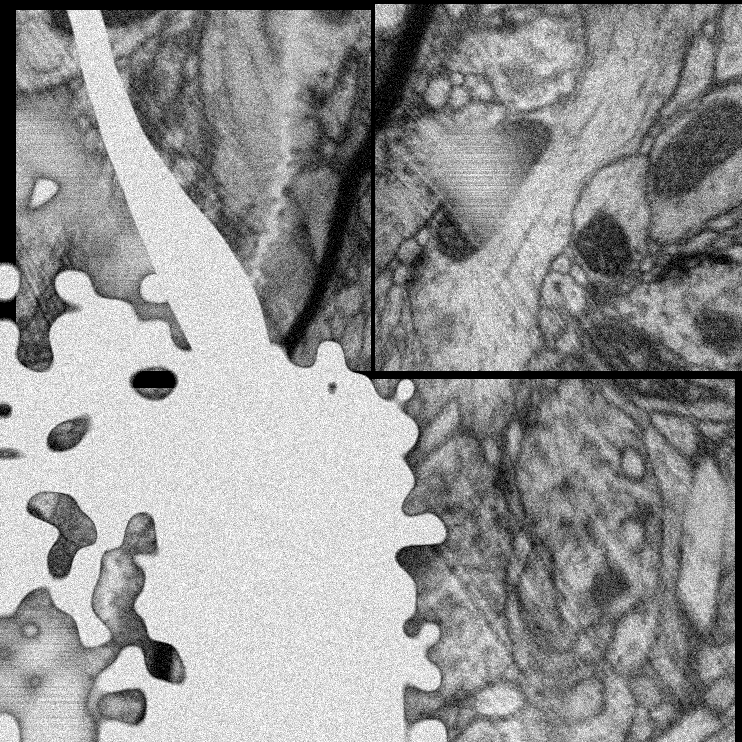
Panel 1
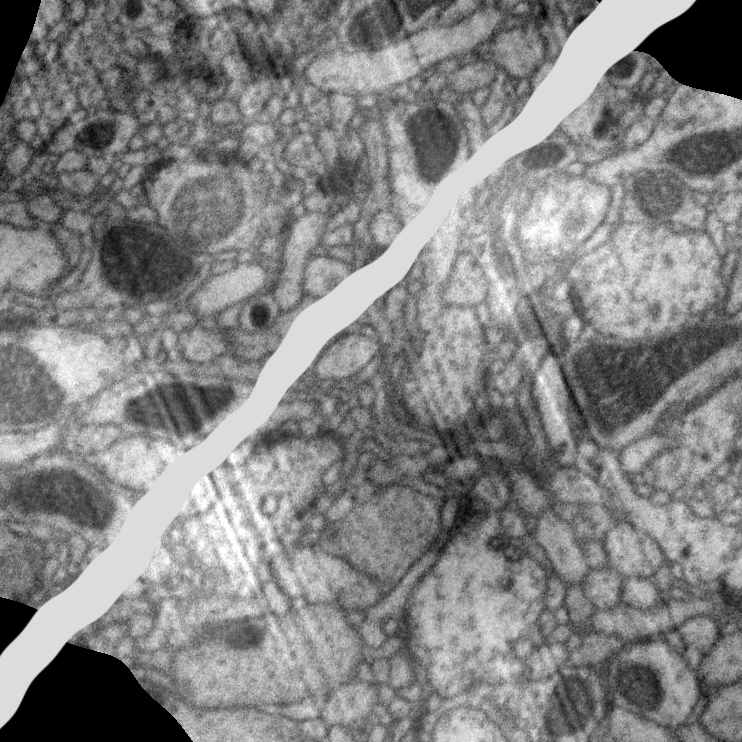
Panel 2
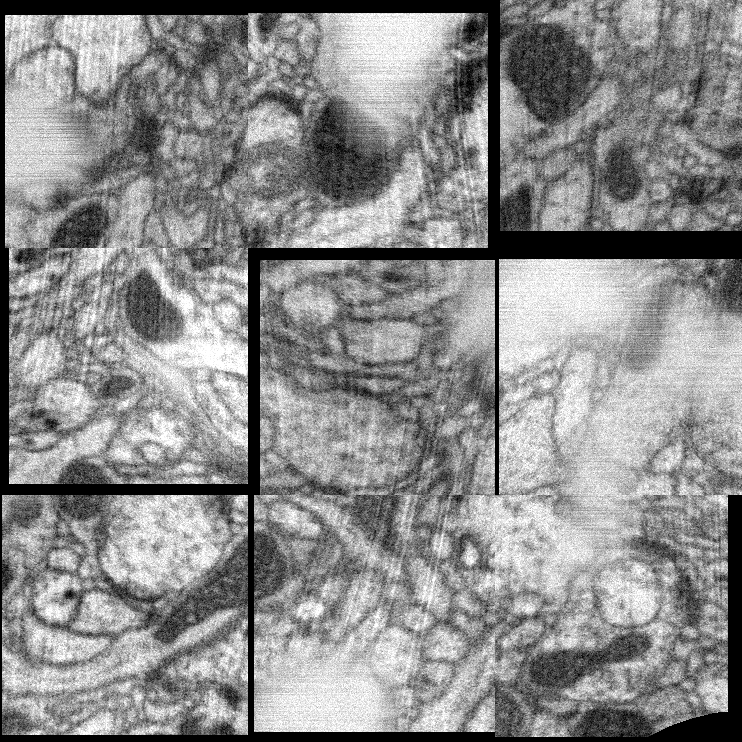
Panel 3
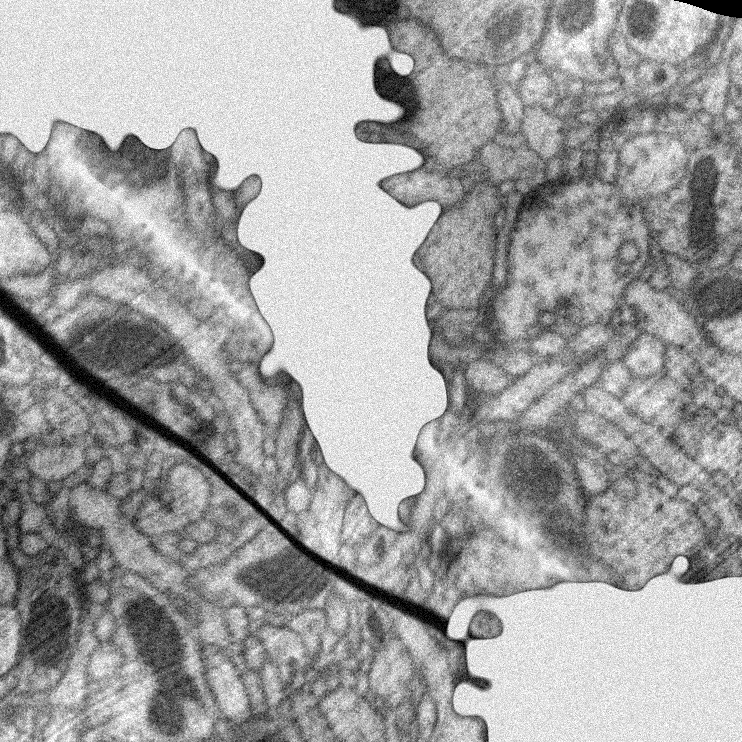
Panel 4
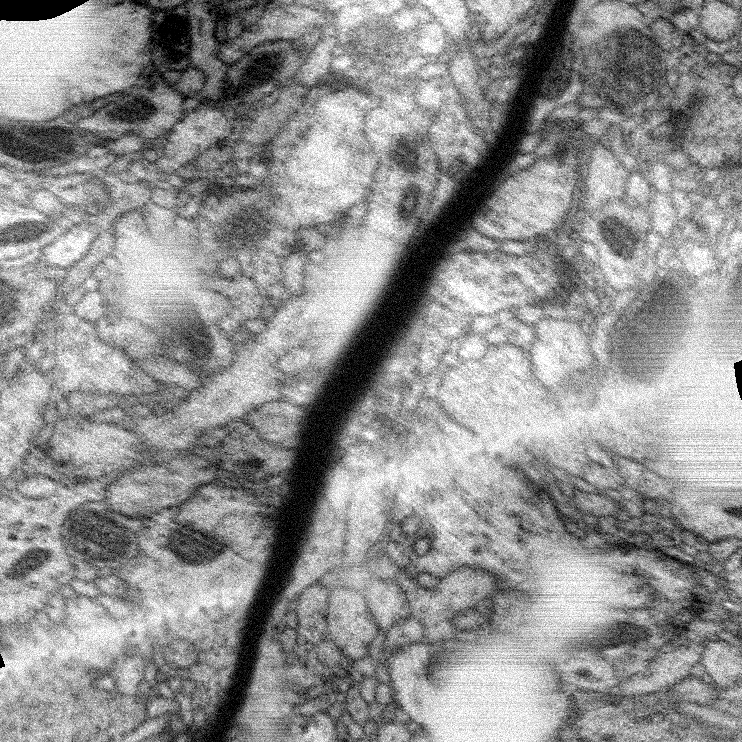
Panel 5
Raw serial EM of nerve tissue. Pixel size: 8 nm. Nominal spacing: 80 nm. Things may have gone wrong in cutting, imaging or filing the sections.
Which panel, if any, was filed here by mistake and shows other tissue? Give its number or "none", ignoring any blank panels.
1

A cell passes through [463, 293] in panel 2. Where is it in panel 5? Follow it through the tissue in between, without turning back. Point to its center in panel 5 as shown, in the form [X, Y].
[288, 427]

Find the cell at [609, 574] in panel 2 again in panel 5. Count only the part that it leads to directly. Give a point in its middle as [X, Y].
[388, 605]

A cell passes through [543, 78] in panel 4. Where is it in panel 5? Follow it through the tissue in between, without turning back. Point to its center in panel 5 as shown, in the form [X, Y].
[646, 483]

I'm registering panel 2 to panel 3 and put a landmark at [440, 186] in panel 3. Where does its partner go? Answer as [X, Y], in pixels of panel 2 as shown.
[137, 328]

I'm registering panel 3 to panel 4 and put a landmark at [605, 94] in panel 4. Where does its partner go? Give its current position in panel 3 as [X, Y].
[679, 531]

